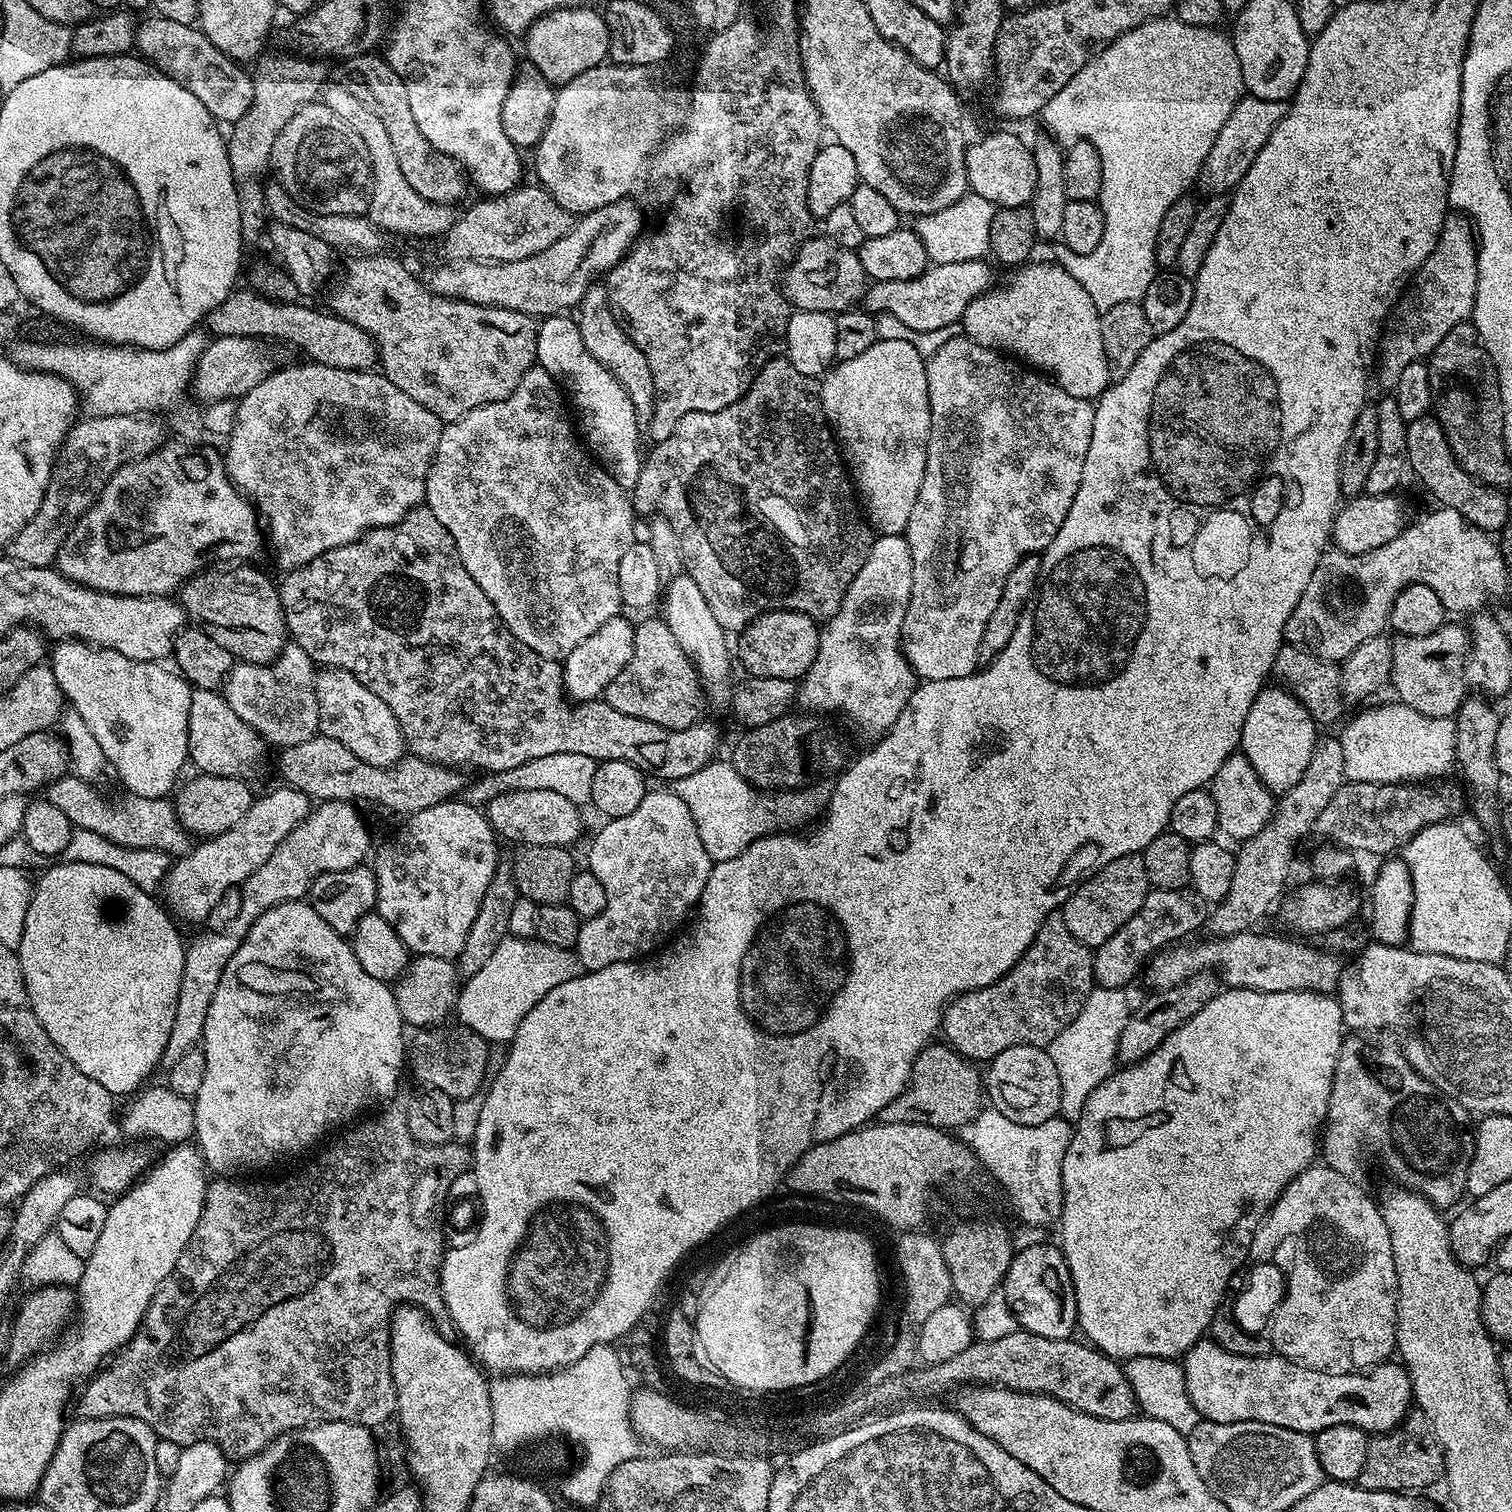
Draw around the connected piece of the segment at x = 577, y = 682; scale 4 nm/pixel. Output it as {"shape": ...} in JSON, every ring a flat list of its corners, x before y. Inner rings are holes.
{"shape":[[621,614,610,618,590,638,586,638,579,646,574,646,570,654,564,657,562,667,564,669,564,691,573,701,594,700,603,697,604,692,622,674,626,662,634,654,634,634,636,629,633,621,628,621,627,615]]}

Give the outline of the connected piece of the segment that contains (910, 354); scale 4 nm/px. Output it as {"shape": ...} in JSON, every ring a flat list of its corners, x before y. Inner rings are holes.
{"shape":[[877,338,874,346,858,358,839,361,830,367,818,384,820,405,824,411,824,419,828,421,839,447,842,449,842,459,850,473,850,479,862,501,862,512,869,525,881,536,898,536,907,533,910,513,914,511,914,502,918,502,918,490,922,490,922,474,926,474,926,450,930,438,930,402,928,401,928,383,926,382,925,357,920,356,915,346,906,341,888,341]]}

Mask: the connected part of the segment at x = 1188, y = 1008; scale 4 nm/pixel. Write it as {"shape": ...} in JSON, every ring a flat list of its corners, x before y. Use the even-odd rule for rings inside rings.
{"shape":[[1210,970,1196,972,1178,987,1153,991,1153,996,1146,997,1140,1005,1136,1004,1131,1009,1129,1020,1118,1038,1117,1061,1124,1066,1137,1064,1142,1058,1158,1050,1158,1046,1162,1046,1162,1042,1170,1033,1178,1030,1178,1026,1190,1022,1190,1018,1194,1018,1194,1014,1198,1014,1198,1010,1202,1010,1202,1006,1206,1006,1206,1002,1216,996,1219,990,1219,975]]}

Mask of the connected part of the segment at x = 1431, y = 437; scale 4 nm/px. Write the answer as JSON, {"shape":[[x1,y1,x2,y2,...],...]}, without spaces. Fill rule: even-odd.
{"shape":[[1427,414,1416,421,1407,423,1406,454,1411,475,1420,479,1420,484,1436,499,1437,505,1458,510,1466,522,1483,532,1496,534,1509,523,1508,500,1503,491,1490,488,1481,480,1476,480,1466,470,1462,470,1460,463,1454,458,1450,446,1444,437,1444,431,1435,415]]}

